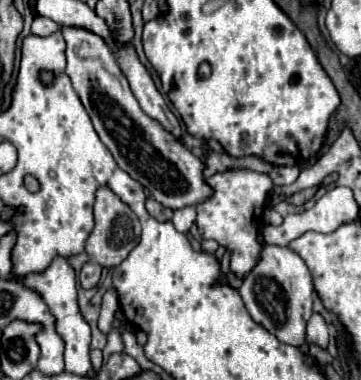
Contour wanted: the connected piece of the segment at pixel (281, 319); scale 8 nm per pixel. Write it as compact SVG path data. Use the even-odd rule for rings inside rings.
M264 245L258 265L246 275L238 289L248 313L280 343L302 347L306 341L306 323L312 315L312 277L306 263L288 247Z

